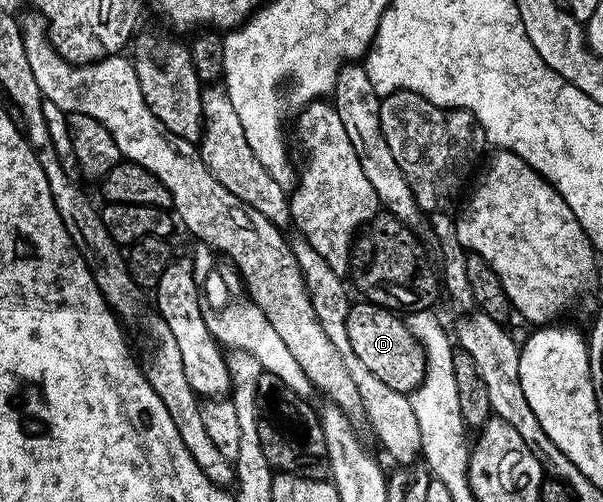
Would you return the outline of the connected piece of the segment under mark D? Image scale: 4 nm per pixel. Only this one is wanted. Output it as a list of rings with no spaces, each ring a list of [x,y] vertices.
[[[351,303],[346,323],[348,342],[352,342],[356,358],[360,358],[384,386],[392,386],[397,392],[413,392],[425,377],[425,352],[418,339],[406,329],[406,321],[397,311],[381,308],[378,304],[361,303]]]

